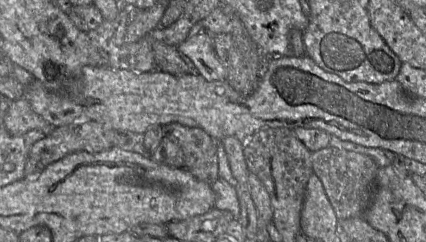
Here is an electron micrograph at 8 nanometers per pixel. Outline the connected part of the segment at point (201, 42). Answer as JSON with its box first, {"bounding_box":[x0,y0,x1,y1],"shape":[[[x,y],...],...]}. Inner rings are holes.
{"bounding_box":[178,31,227,81],"shape":[[[206,31],[189,35],[178,48],[183,55],[193,60],[197,73],[207,81],[227,80],[227,70],[214,49],[214,38]]]}

